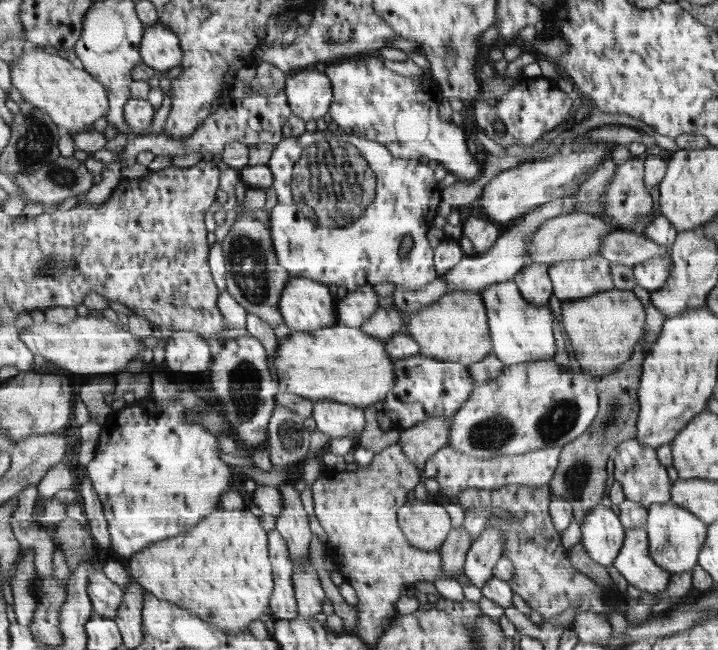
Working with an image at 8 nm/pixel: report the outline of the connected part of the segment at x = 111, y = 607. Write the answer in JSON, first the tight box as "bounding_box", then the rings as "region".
{"bounding_box":[88,571,125,619],"region":[[[97,571],[91,574],[88,588],[96,615],[114,619],[125,598],[122,586],[112,582],[102,571]]]}

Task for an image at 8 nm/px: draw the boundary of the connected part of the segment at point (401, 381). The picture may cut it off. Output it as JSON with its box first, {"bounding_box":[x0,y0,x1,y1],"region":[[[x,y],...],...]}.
{"bounding_box":[380,355,475,430],"region":[[[423,355],[395,360],[395,373],[397,384],[393,390],[389,390],[380,408],[390,413],[402,430],[413,428],[431,418],[454,417],[475,389],[475,379],[467,365],[443,362]]]}

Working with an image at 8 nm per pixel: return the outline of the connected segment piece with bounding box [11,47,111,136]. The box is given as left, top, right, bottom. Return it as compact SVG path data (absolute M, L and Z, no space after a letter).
M39 47L24 54L17 62L11 65L12 78L14 86L23 94L26 104L33 105L35 108L40 108L46 111L55 124L66 129L71 136L83 132L83 130L93 130L93 124L97 120L107 117L110 112L110 97L109 91L104 84L96 80L84 68L77 68L73 62L61 58L61 56L47 54Z

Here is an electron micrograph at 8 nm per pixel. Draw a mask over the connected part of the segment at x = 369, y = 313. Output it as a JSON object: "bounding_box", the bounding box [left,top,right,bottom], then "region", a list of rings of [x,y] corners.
{"bounding_box":[336,285,380,327],"region":[[[365,285],[337,301],[336,310],[339,318],[337,324],[361,327],[380,310],[379,294],[373,285]]]}

